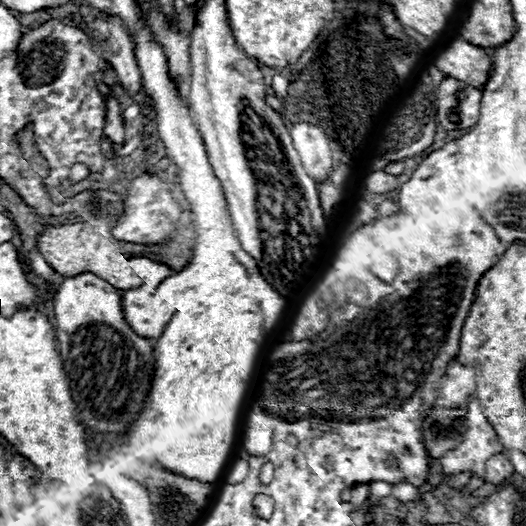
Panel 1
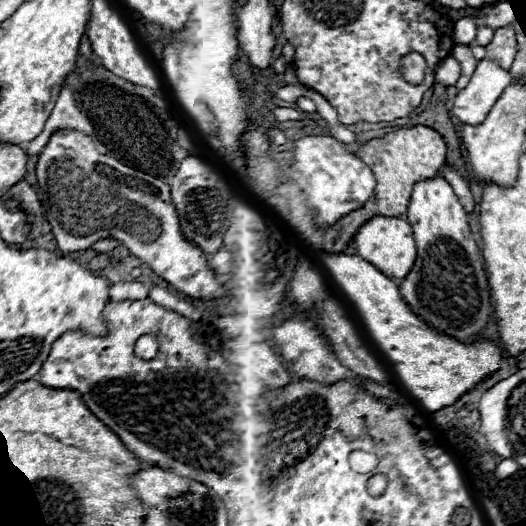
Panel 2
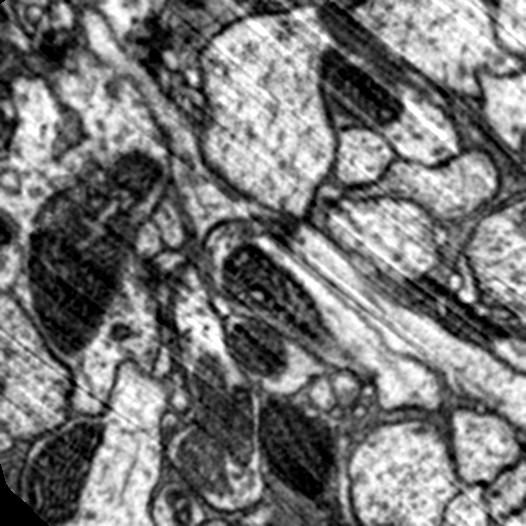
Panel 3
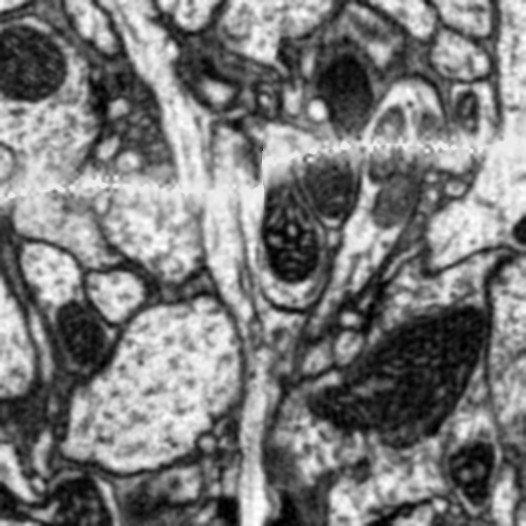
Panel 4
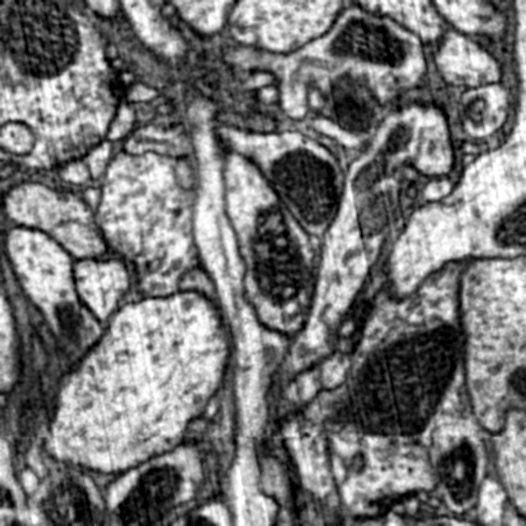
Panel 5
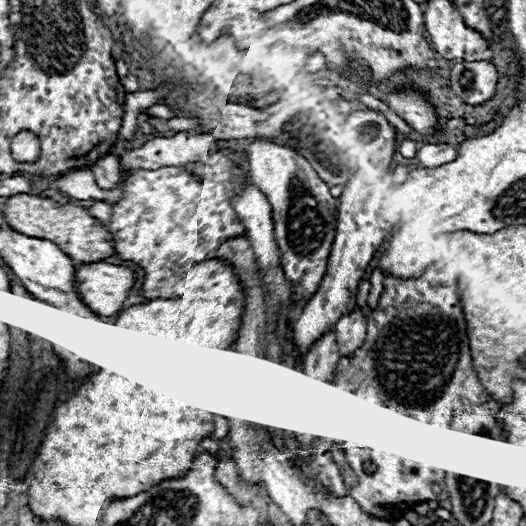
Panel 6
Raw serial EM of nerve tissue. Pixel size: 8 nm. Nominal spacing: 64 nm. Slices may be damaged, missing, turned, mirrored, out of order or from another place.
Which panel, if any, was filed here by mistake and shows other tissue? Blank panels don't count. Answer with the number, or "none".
none

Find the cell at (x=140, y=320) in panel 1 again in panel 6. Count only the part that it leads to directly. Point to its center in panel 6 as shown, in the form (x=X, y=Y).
(x=103, y=286)

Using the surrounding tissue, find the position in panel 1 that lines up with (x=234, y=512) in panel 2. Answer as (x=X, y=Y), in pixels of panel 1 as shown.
(x=409, y=445)

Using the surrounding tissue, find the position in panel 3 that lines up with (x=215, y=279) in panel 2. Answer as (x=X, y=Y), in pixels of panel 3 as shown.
(x=198, y=299)

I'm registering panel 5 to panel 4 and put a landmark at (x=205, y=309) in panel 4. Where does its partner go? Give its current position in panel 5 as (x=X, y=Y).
(x=196, y=298)

